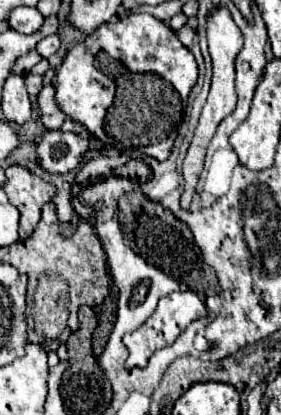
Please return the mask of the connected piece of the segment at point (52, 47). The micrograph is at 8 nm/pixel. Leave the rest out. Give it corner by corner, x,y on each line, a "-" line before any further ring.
52,34
52,36
46,36
44,40
38,42
36,52
38,52
42,58
50,58
52,54
58,52
58,48
60,48
60,38
58,38
56,34

